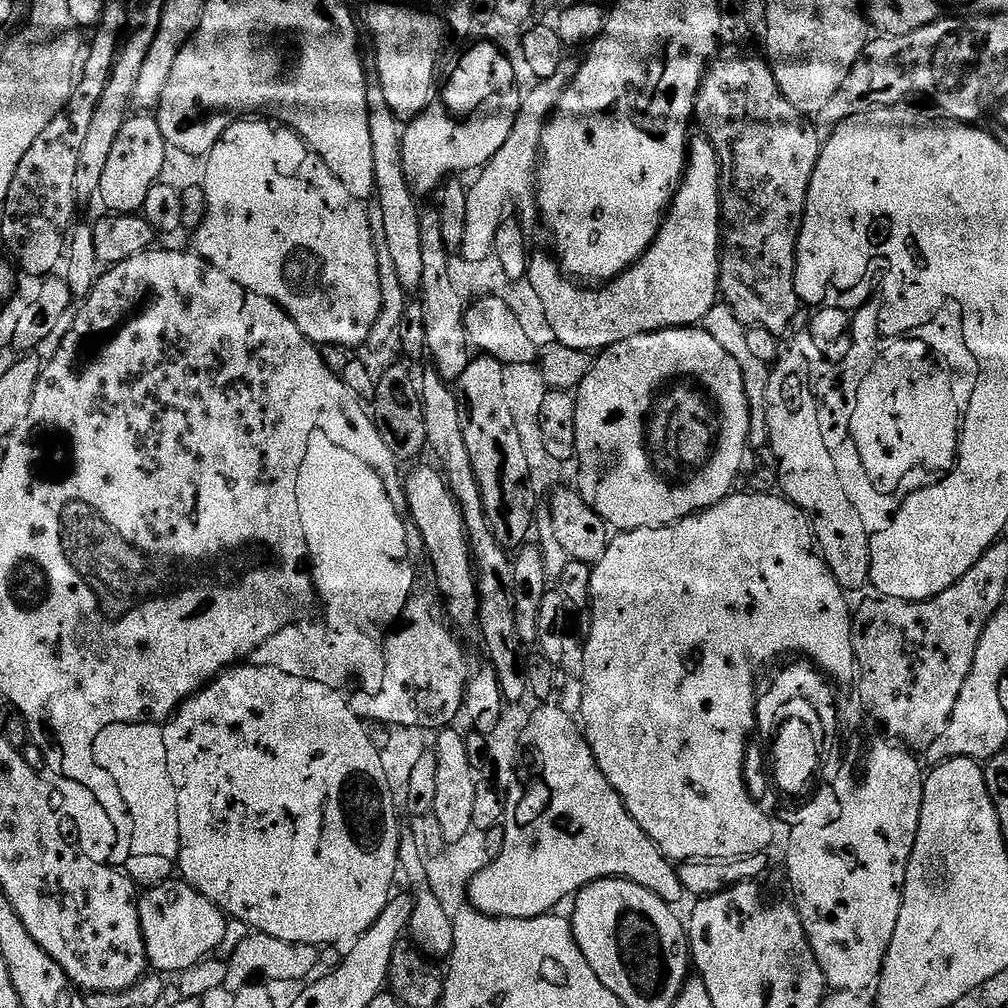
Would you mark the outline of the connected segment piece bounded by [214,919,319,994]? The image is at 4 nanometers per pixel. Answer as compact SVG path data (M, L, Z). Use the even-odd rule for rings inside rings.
M231 919L226 934L223 935L223 940L216 948L214 956L215 959L227 963L228 966L223 991L235 994L244 989L249 978L265 976L265 978L260 978L276 982L298 982L306 977L309 979L314 974L312 972L318 964L318 952L319 949L312 944L290 943L288 940L267 936L264 932L252 934L248 925L241 920Z

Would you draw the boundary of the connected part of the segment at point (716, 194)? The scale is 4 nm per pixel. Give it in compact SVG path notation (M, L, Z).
M703 134L693 135L688 145L688 166L684 178L676 190L672 207L668 209L660 232L637 264L627 272L593 290L581 286L565 276L559 263L547 251L540 252L528 261L526 284L544 307L548 328L553 332L555 343L572 347L589 354L626 342L626 338L638 338L638 334L661 332L667 328L690 328L699 325L718 303L720 290L720 250L722 247L722 213L720 210L720 163L714 146Z

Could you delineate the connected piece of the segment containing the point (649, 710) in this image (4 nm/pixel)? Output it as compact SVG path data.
M749 490L727 496L722 502L710 506L704 512L687 516L677 524L633 532L617 531L608 541L606 554L602 554L598 563L592 565L590 594L592 625L588 628L588 641L584 644L584 693L580 696L579 719L590 750L602 774L606 774L606 782L614 786L634 822L646 830L646 834L659 846L662 855L673 862L739 860L741 856L767 853L767 848L772 844L772 824L767 814L752 801L744 785L744 751L748 748L748 735L751 732L753 735L757 727L756 671L779 656L796 655L792 657L807 658L815 664L833 685L855 685L858 680L856 651L852 641L854 612L851 607L848 609L849 597L817 551L808 515L783 495L757 494Z

